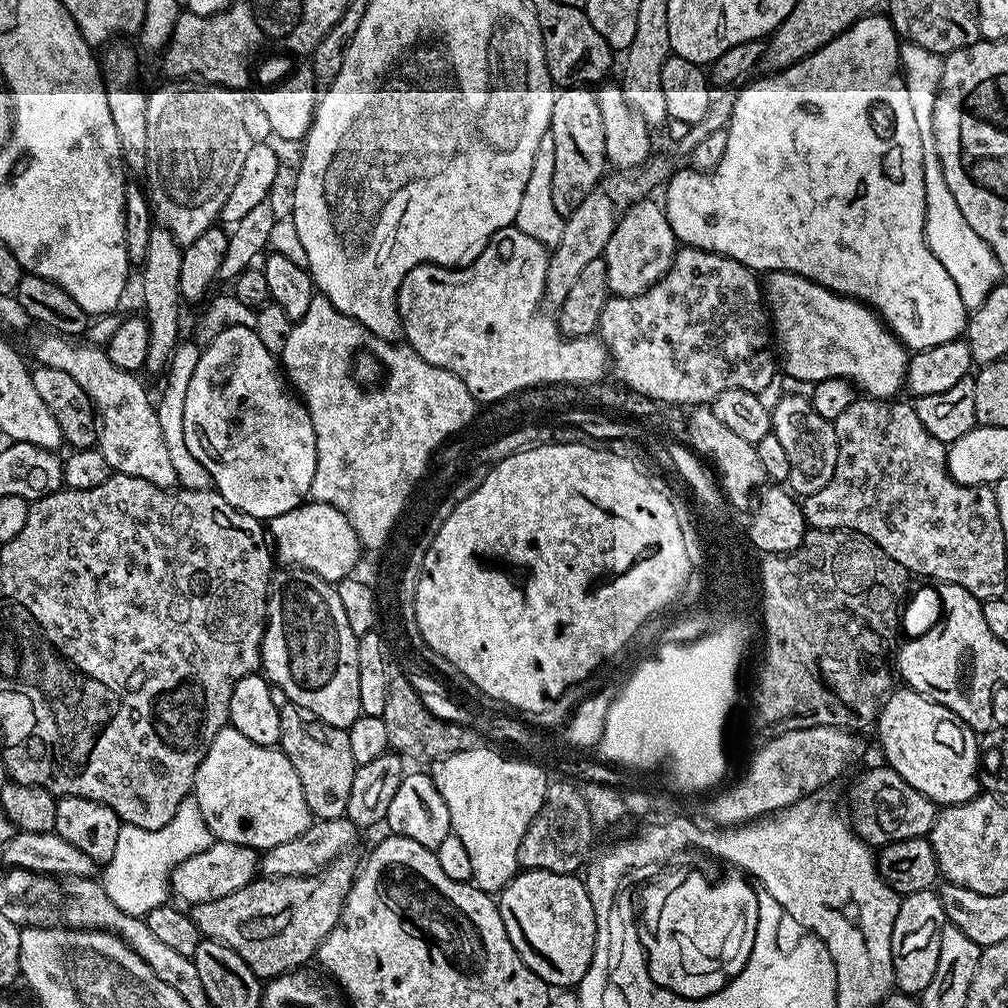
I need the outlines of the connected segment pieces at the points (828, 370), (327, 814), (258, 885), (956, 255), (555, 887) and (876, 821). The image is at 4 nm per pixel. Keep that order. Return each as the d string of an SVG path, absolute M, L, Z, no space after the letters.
M769 272L762 284L770 328L782 357L782 372L796 380L847 380L865 397L887 400L904 388L904 375L908 369L909 353L888 325L866 304L840 296L793 272Z
M284 704L280 708L282 734L280 751L290 758L298 782L302 782L302 794L306 794L306 806L316 820L338 820L348 811L350 786L354 786L357 765L350 750L350 738L343 728L335 728L322 722L310 710L297 704Z
M345 854L330 861L321 872L315 872L312 876L274 876L251 880L246 886L234 890L234 894L226 894L226 898L191 905L190 915L201 937L230 946L230 950L234 950L234 954L238 954L238 958L242 958L242 962L246 962L246 966L250 966L261 981L267 982L273 976L303 969L307 965L304 963L315 957L320 944L328 937L330 930L334 930L342 914L346 894L350 894L357 871L358 860L352 854Z
M907 42L900 45L900 70L904 74L904 85L910 94L910 107L914 109L914 118L918 118L918 130L922 138L922 150L924 151L924 181L926 182L926 242L946 266L946 274L954 278L954 286L958 286L958 294L962 294L964 307L971 310L982 306L986 299L986 294L995 284L1001 283L1002 273L998 258L978 238L977 232L966 222L962 210L958 210L958 202L954 202L954 194L950 194L950 186L946 186L946 178L942 174L942 168L938 162L936 153L936 143L932 133L932 115L934 114L934 98L940 89L940 79L942 78L942 66L944 56L939 52L926 50L926 46L909 44Z
M550 870L517 871L515 878L498 893L498 903L502 914L502 926L506 926L506 934L518 950L522 962L538 974L553 989L568 990L579 985L592 965L594 954L598 951L598 921L594 902L590 902L590 894L586 890L583 879L579 875L567 872L554 874Z
M887 766L862 773L852 788L850 823L856 835L869 846L883 846L915 836L927 837L936 821L937 811L938 805L935 802L926 798L926 794L914 790L906 778Z

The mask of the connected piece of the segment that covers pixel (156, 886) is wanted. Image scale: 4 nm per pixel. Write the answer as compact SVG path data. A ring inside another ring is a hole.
M189 794L178 806L174 818L158 830L121 823L114 854L103 865L102 883L106 894L118 910L131 916L147 917L150 910L169 903L172 872L186 858L206 850L214 842L212 832L198 810L195 795Z

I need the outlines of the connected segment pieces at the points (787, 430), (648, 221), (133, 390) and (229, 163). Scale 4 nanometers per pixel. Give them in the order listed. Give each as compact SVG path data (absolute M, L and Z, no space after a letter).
M784 396L771 409L772 433L782 442L787 456L790 457L790 474L787 487L797 497L818 494L830 478L834 478L834 466L838 462L838 438L836 425L831 420L822 418L814 410L811 399L804 396Z
M652 198L627 209L628 228L618 226L606 242L602 259L606 262L608 291L612 296L637 296L654 286L670 270L678 251L678 241L663 207Z
M44 334L36 344L37 365L54 370L66 370L74 382L86 390L89 401L94 402L95 411L98 413L98 447L102 458L106 458L109 469L113 473L122 476L133 476L142 478L159 488L175 489L177 479L174 465L170 462L169 447L166 446L166 440L163 438L162 426L159 425L157 405L154 400L148 397L148 392L144 389L144 384L139 379L137 373L118 370L114 362L110 362L107 351L103 347L97 346L91 342L77 342L75 339L59 334Z
M164 82L160 89L149 95L146 106L146 138L148 139L148 166L146 191L152 205L152 214L159 227L170 230L170 234L181 244L194 242L198 234L217 223L242 162L250 154L253 140L242 123L242 100L233 89L221 88L219 84L207 82Z

